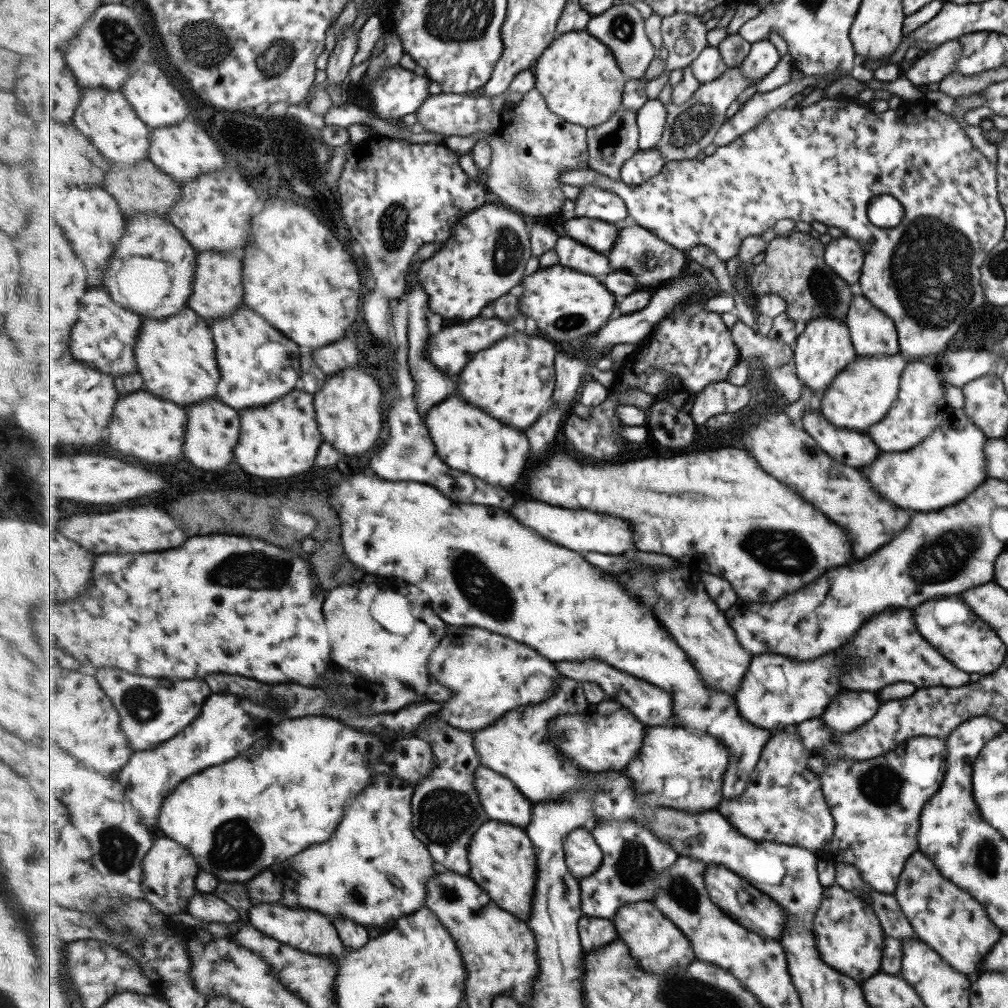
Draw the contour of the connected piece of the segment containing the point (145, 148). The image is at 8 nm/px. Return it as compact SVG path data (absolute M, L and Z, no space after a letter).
M83 88L83 92L81 104L73 116L73 124L94 141L102 155L110 159L111 163L123 166L124 169L129 169L139 164L141 160L149 158L152 128L141 120L125 94L106 88Z

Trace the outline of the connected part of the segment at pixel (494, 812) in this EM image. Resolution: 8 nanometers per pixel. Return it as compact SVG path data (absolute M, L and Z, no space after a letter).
M480 765L475 772L475 787L493 820L524 829L533 820L534 802L519 790L514 781L495 769Z

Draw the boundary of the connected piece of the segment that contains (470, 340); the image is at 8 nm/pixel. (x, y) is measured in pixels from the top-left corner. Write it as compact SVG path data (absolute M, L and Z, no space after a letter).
M479 318L479 320L471 320L467 324L461 324L461 326L445 328L443 332L439 332L437 336L433 336L429 340L429 359L439 369L457 378L457 374L460 375L463 372L463 369L467 366L467 362L473 360L473 356L477 352L491 348L501 338L507 338L507 332L509 332L509 326L501 318Z

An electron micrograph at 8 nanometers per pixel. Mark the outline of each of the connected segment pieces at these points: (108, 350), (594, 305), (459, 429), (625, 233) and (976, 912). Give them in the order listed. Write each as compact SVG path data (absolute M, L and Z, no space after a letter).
M97 286L89 287L85 299L79 306L79 322L71 330L71 342L69 342L71 356L88 366L99 368L105 374L113 374L113 376L133 374L137 372L135 346L139 332L142 332L143 322L140 314L117 306L105 290Z
M563 266L543 268L533 276L527 276L527 280L523 280L523 286L523 312L535 318L545 334L563 342L571 343L572 340L579 340L601 330L617 308L617 298L611 290L607 290L607 286L603 286L603 282L599 282L595 276L587 276Z
M459 390L441 404L433 406L427 412L425 422L438 456L451 468L463 470L481 480L487 478L487 484L497 488L509 488L523 478L531 454L527 434L511 428L511 425L505 426L491 414L469 404L467 400L463 400Z
M635 221L634 224L619 230L619 240L608 256L610 264L613 268L619 268L627 274L637 276L637 280L640 283L643 282L643 285L655 286L657 282L662 284L664 280L675 280L676 276L683 272L688 261L688 255L664 241L653 231L639 226Z
M917 851L906 860L892 895L919 941L965 977L972 979L982 973L983 958L1003 932L987 919L977 900L943 878L924 854Z

